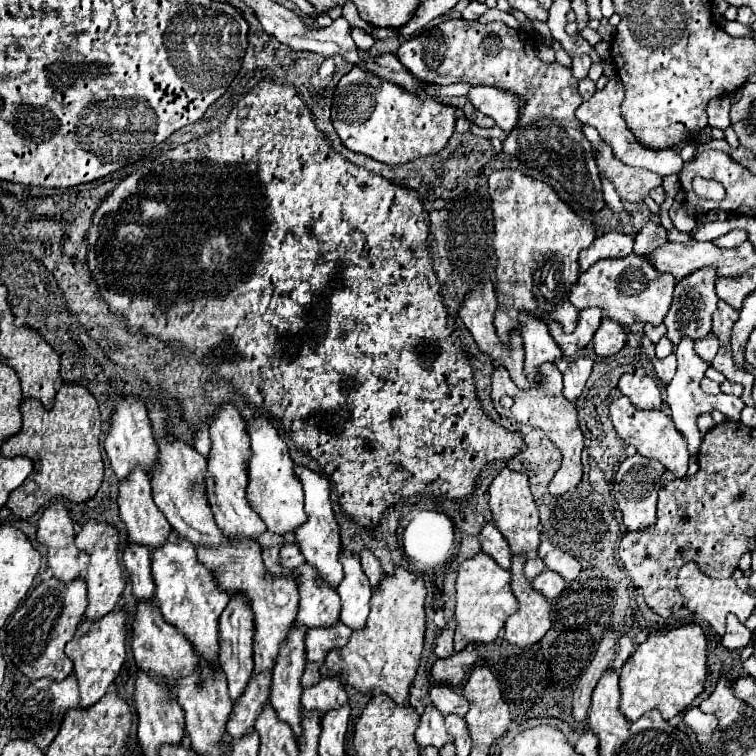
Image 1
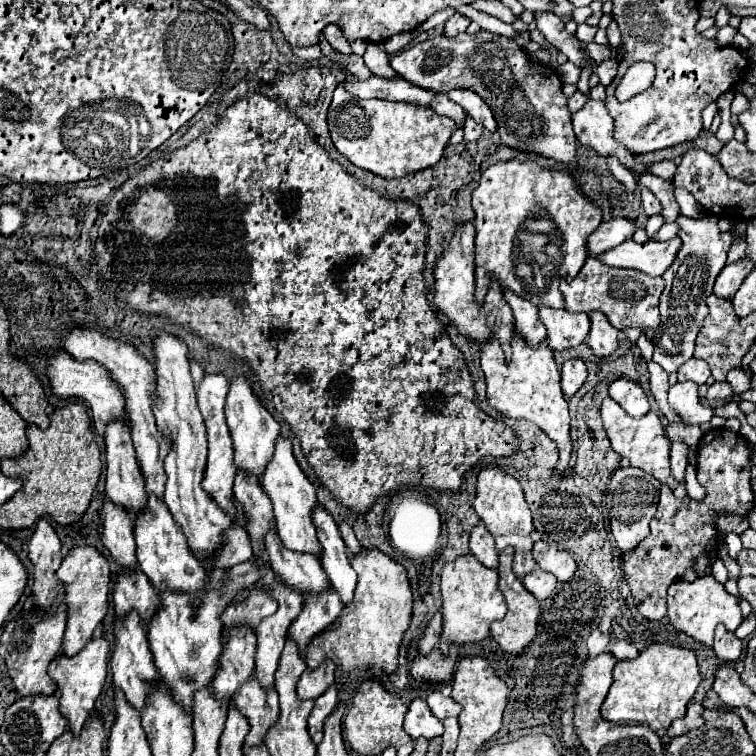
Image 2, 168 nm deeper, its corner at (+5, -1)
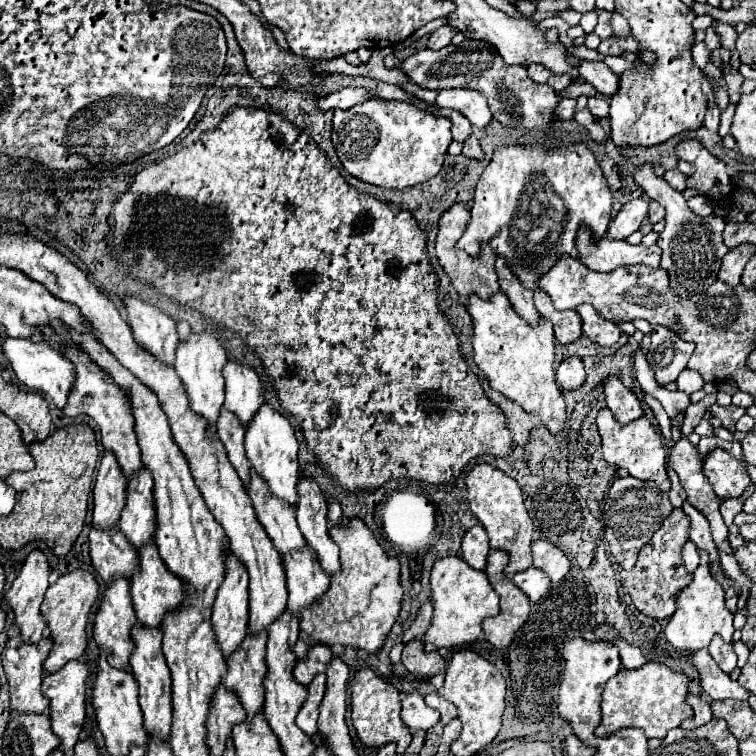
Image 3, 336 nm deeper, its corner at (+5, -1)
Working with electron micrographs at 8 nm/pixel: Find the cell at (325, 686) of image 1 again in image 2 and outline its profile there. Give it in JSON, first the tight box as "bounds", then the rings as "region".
{"bounds":[298,660,334,700],"region":[[[324,660],[316,670],[306,670],[298,680],[298,698],[314,700],[318,698],[330,684],[334,684],[334,662]]]}

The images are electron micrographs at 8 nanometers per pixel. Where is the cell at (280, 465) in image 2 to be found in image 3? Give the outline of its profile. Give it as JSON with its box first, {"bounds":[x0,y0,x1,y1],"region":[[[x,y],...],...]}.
{"bounds":[244,404,300,506],"region":[[[264,404],[258,410],[258,416],[254,416],[254,420],[250,422],[250,428],[246,428],[244,446],[246,446],[246,456],[252,464],[252,468],[268,484],[270,494],[280,500],[286,500],[290,506],[296,506],[296,502],[298,502],[298,476],[300,476],[298,460],[296,460],[298,442],[296,442],[294,428],[290,426],[290,422],[282,414],[272,410],[268,404]]]}

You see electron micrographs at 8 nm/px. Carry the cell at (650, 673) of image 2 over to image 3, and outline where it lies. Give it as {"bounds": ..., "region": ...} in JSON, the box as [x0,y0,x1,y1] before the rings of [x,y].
{"bounds":[596,662,692,738],"region":[[[646,662],[638,670],[620,670],[606,686],[602,694],[602,722],[596,728],[596,736],[608,736],[620,728],[636,726],[644,728],[648,738],[664,738],[670,728],[682,724],[692,716],[692,708],[686,704],[690,678],[684,672],[674,672],[660,662]]]}

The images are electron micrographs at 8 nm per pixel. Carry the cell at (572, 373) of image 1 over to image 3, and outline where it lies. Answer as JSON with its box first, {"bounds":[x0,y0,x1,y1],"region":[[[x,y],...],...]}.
{"bounds":[556,358,586,390],"region":[[[566,358],[556,370],[556,380],[562,386],[562,390],[574,390],[586,380],[584,364],[580,358]]]}

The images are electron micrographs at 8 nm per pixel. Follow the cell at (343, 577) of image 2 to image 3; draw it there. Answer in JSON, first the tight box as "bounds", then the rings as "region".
{"bounds":[298,476,340,576],"region":[[[300,476],[298,486],[298,526],[302,516],[302,534],[306,536],[310,548],[316,550],[318,562],[322,570],[328,576],[334,576],[340,572],[340,558],[338,558],[338,546],[330,538],[330,524],[328,524],[328,502],[324,494],[320,492],[318,484],[310,478]]]}

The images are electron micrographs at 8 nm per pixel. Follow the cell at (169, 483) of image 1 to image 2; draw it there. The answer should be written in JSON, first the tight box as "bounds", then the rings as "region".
{"bounds":[62,328,170,498],"region":[[[68,328],[62,332],[62,348],[74,358],[74,360],[94,360],[102,364],[110,378],[116,382],[116,386],[122,390],[126,398],[126,414],[128,414],[128,424],[132,430],[132,442],[134,450],[140,462],[140,468],[146,478],[146,492],[154,492],[158,498],[164,496],[164,484],[166,484],[166,474],[164,474],[164,458],[166,452],[170,450],[170,442],[160,434],[160,430],[154,424],[154,414],[152,414],[152,392],[154,392],[154,368],[152,364],[128,342],[110,338],[102,334],[100,330],[92,328]]]}

